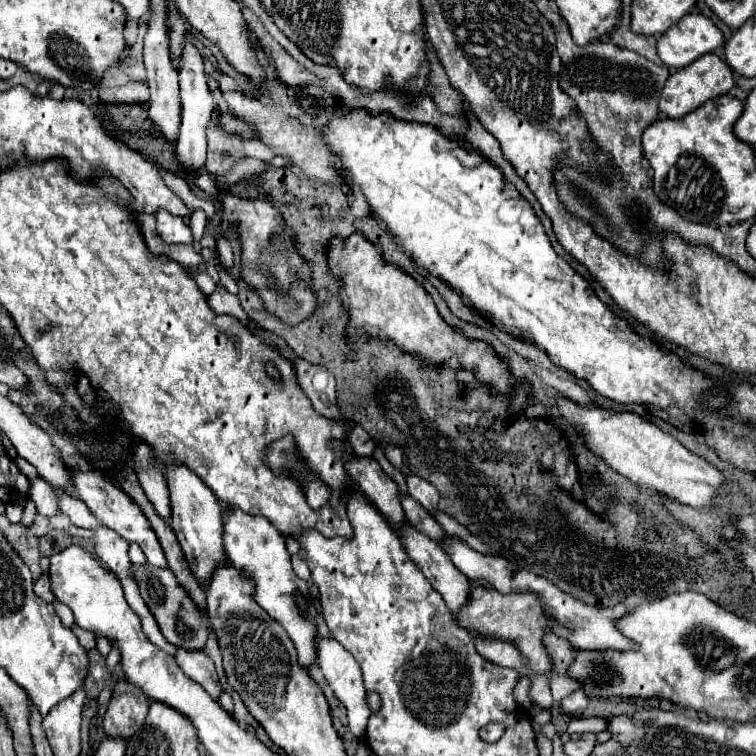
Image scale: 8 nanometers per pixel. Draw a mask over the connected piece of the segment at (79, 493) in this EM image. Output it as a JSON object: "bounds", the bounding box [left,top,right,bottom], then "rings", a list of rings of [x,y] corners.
{"bounds":[69,468,165,568],"rings":[[[69,468],[69,476],[71,476],[71,486],[73,486],[73,494],[77,498],[81,498],[87,508],[91,510],[91,514],[107,528],[115,530],[117,534],[121,534],[127,542],[135,542],[141,546],[141,550],[147,556],[147,562],[151,562],[153,566],[163,566],[165,568],[165,558],[163,558],[163,550],[159,546],[159,540],[155,538],[155,532],[151,530],[151,524],[147,522],[147,518],[143,516],[143,512],[139,510],[139,506],[135,506],[135,502],[119,488],[115,488],[113,482],[107,482],[107,478],[103,478],[101,474],[91,474],[83,472],[79,468]]]}

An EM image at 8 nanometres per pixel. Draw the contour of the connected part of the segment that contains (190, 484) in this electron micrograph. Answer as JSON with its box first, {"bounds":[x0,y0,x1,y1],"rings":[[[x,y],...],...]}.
{"bounds":[165,460,229,586],"rings":[[[171,460],[165,466],[165,480],[169,486],[169,498],[171,498],[171,528],[175,530],[179,544],[199,584],[207,586],[211,576],[211,566],[215,566],[215,562],[229,562],[227,556],[223,554],[223,544],[221,544],[223,516],[221,516],[219,502],[215,494],[205,486],[205,482],[193,470],[189,470],[183,462]]]}

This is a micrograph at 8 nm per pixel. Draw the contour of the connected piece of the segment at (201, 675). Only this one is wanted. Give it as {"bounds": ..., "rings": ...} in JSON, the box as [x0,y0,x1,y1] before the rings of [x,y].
{"bounds":[175,648,221,700],"rings":[[[177,648],[175,652],[175,662],[179,664],[179,668],[197,684],[203,686],[203,690],[207,694],[211,694],[215,700],[221,694],[221,686],[217,680],[217,672],[215,672],[215,664],[213,660],[203,652],[203,650],[185,650],[185,648]]]}

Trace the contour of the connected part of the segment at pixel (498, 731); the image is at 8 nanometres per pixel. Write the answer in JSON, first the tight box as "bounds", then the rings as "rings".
{"bounds":[479,724,505,744],"rings":[[[487,724],[485,728],[479,730],[479,736],[481,736],[483,742],[491,744],[491,742],[497,742],[503,736],[503,732],[505,732],[503,724]]]}

